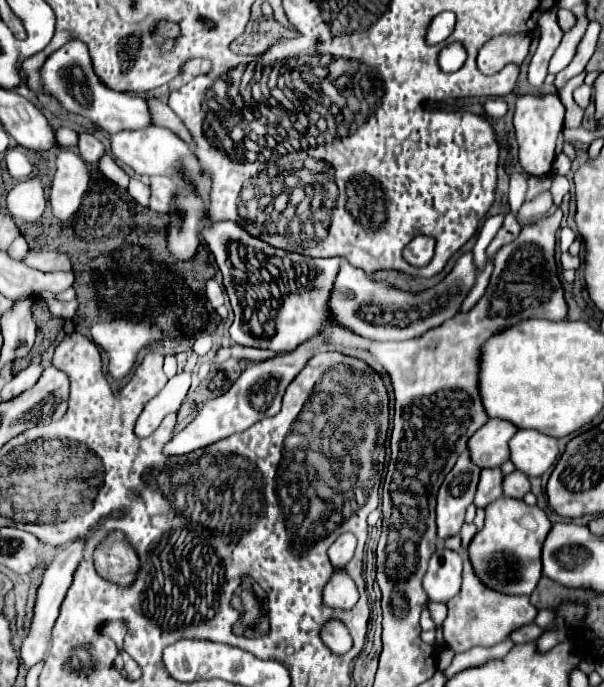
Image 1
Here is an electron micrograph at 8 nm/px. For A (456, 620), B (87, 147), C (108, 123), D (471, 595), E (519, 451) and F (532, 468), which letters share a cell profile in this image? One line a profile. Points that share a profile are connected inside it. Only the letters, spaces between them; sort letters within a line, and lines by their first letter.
A D
B
C
E F

